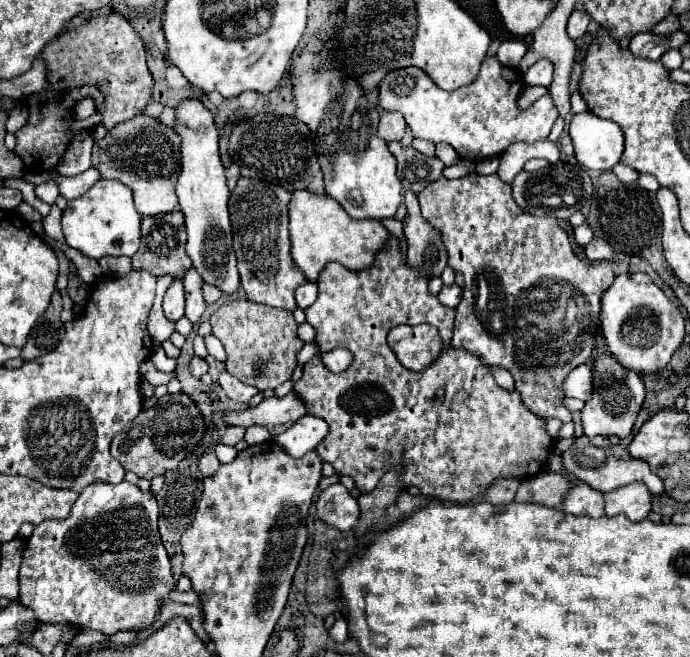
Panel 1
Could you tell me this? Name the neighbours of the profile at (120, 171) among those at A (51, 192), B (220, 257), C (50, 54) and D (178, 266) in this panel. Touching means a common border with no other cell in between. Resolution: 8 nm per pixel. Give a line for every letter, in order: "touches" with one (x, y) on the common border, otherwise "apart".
A: apart
B: touches (180, 166)
C: touches (125, 120)
D: touches (160, 213)

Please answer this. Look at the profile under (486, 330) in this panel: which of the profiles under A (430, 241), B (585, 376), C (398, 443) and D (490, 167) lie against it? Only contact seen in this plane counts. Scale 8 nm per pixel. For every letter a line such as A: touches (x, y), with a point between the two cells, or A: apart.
A: touches (434, 226)
B: touches (567, 374)
C: touches (462, 347)
D: touches (485, 174)

